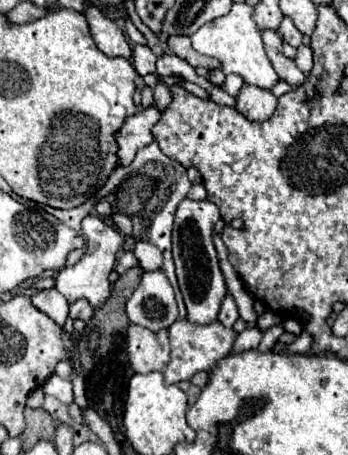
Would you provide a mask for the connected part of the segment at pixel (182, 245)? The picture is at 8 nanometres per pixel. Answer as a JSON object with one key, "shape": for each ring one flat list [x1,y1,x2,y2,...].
{"shape":[[184,199,178,205,176,219,174,219,174,233,172,233,172,255,176,263,176,275,178,275,178,285,186,301,188,309,188,319,200,325,212,323,218,319,220,303,226,297,226,281,220,271,218,263,218,253,214,249,214,225,220,219,218,207,210,201,192,201]]}

